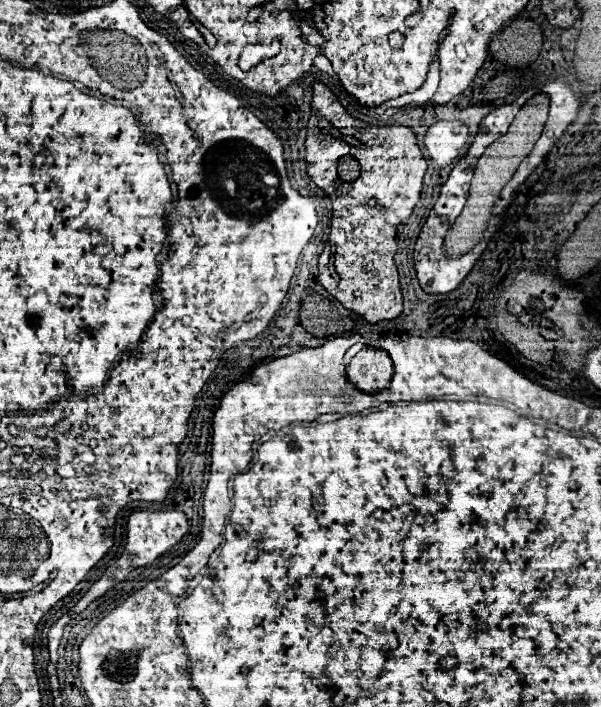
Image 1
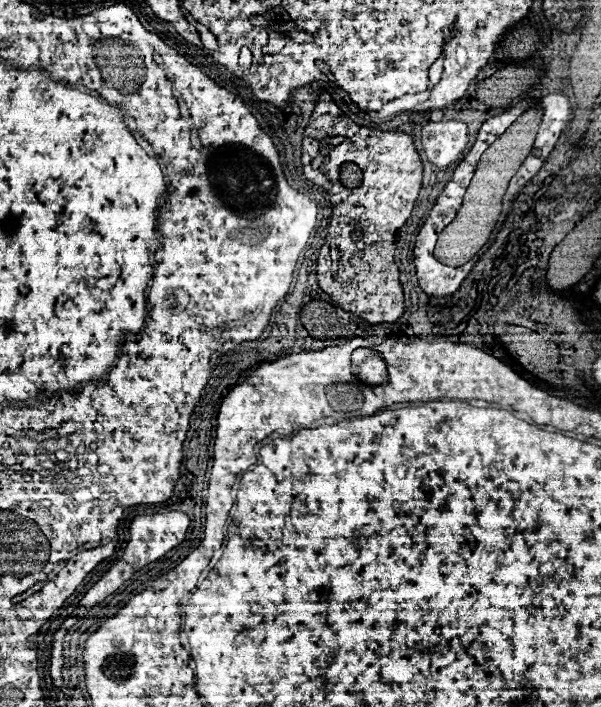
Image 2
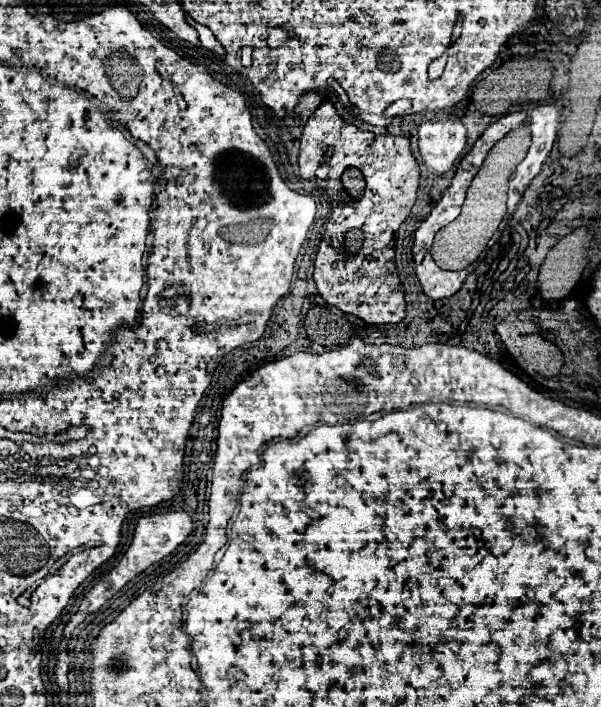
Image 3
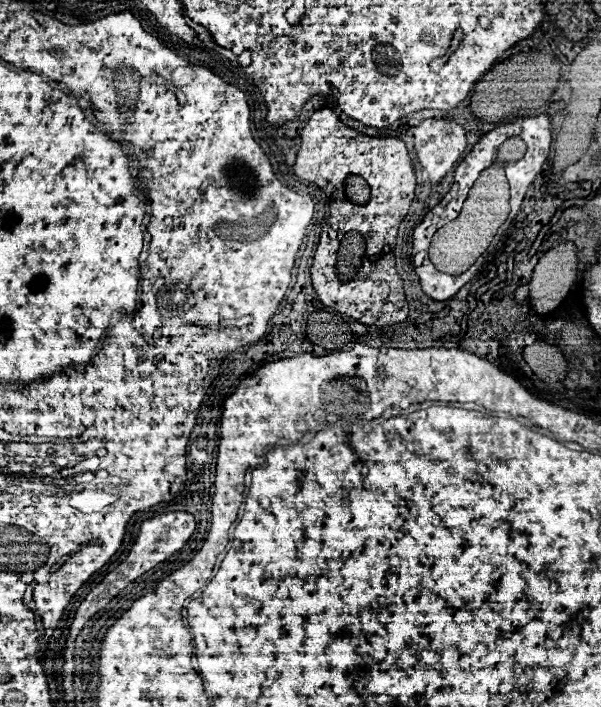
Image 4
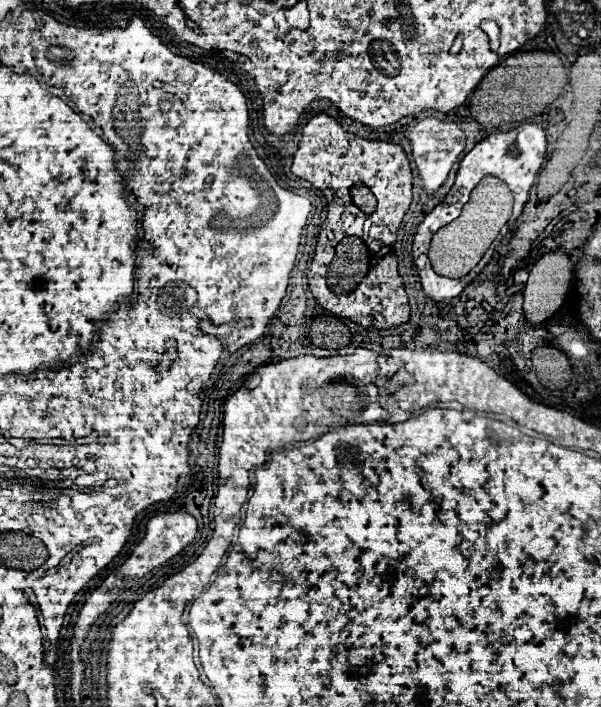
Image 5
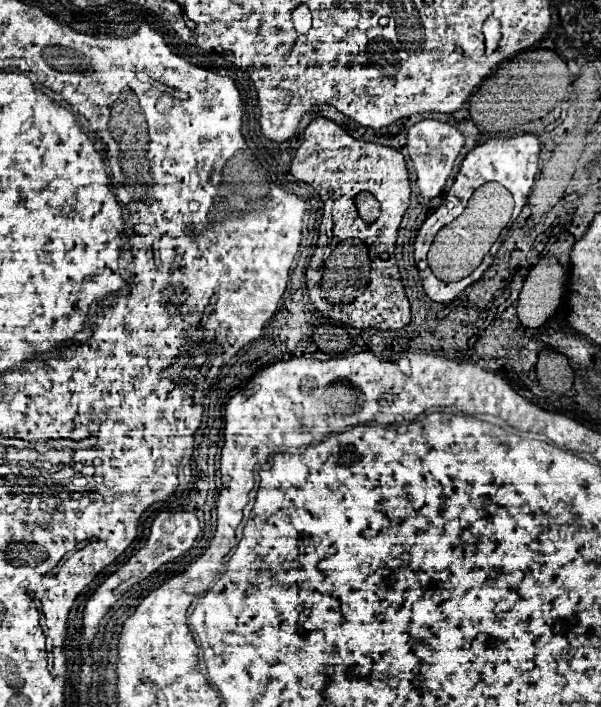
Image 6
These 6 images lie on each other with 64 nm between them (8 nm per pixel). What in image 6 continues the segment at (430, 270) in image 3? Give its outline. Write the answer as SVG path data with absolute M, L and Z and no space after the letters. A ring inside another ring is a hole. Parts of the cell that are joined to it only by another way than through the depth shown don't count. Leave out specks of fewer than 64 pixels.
M430 270L420 272L420 278L422 278L422 284L424 284L424 292L426 292L428 298L434 300L434 302L450 302L450 300L454 300L466 286L470 286L470 284L476 282L474 272L472 272L468 278L462 278L462 280L458 280L458 282L438 280Z

